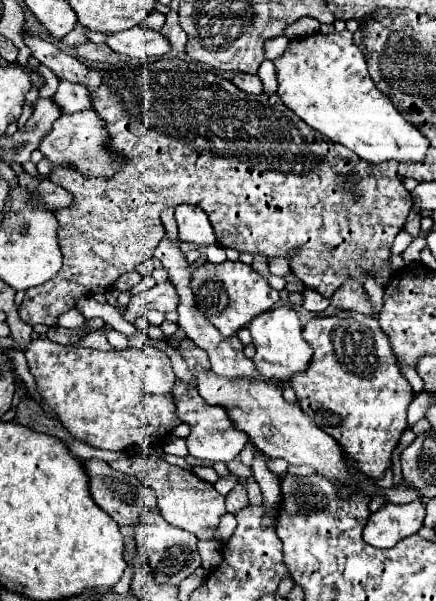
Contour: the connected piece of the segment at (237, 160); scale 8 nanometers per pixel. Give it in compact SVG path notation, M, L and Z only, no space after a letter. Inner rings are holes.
M24 30L22 32L24 44L30 48L32 56L36 60L40 60L46 68L50 68L60 80L68 80L68 82L78 82L84 84L90 94L92 94L92 102L94 102L94 110L96 114L106 122L106 128L110 132L110 148L116 152L126 154L128 164L124 166L122 172L118 172L114 178L110 180L102 180L102 178L86 178L80 172L74 172L72 168L64 168L64 166L56 166L54 174L50 176L50 180L54 184L60 184L62 188L66 188L68 192L74 194L74 206L72 208L64 208L54 212L56 220L58 220L58 238L60 238L60 250L62 250L62 268L58 270L58 276L54 276L54 280L48 280L48 284L42 284L42 288L30 288L24 294L24 302L20 304L20 318L34 326L34 324L46 324L46 326L56 326L58 318L72 310L76 300L80 296L92 296L96 292L106 292L108 286L114 284L114 280L130 270L134 270L140 262L152 258L152 252L156 248L156 244L162 240L164 236L164 226L158 220L160 212L164 206L180 206L180 204L194 204L200 206L208 218L210 224L214 226L216 232L216 240L220 246L224 248L234 248L238 252L248 252L248 254L262 254L266 258L288 258L290 262L290 270L294 276L298 276L306 288L320 292L324 298L332 298L332 294L342 288L342 284L348 278L354 280L364 280L366 274L374 276L376 282L386 288L386 284L390 284L390 276L394 276L394 268L390 266L390 250L392 250L392 242L394 236L404 228L404 222L408 218L408 212L412 208L412 198L410 192L404 188L402 180L396 176L396 168L398 164L394 164L394 160L390 160L390 164L366 164L366 160L362 160L360 156L354 156L354 152L350 152L348 148L344 148L342 144L334 144L330 140L326 140L322 134L314 132L314 128L306 126L290 108L286 108L282 104L282 100L276 94L246 94L240 88L236 88L230 80L226 80L222 74L214 72L212 68L198 64L198 62L188 62L188 60L180 60L180 58L172 58L172 60L156 60L152 64L138 64L138 66L124 66L124 68L116 68L116 70L94 70L84 66L76 56L66 54L64 50L60 50L58 46L54 46L52 42L42 40L40 36ZM290 250L296 250L296 256L288 256Z

